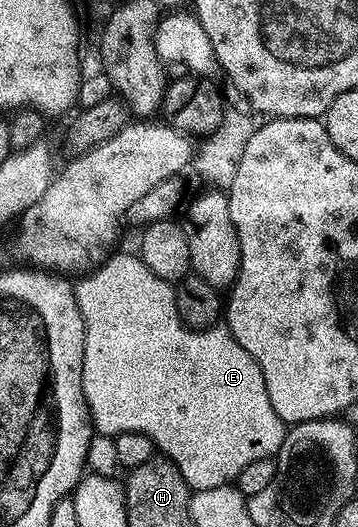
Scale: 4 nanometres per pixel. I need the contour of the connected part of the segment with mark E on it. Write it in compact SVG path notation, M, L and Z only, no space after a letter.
M136 253L117 254L114 258L106 257L96 269L86 273L76 283L75 289L79 312L85 321L83 396L85 403L89 405L89 416L98 435L145 434L153 441L154 447L164 457L172 460L179 468L179 472L183 472L183 480L187 480L189 489L193 492L230 485L239 476L239 472L243 472L243 468L247 468L247 464L252 464L260 458L276 455L276 450L285 442L287 423L277 415L275 408L271 408L271 396L267 396L267 384L263 380L263 372L259 368L259 364L255 364L255 360L247 352L247 348L243 348L243 344L239 344L239 340L235 340L235 336L231 336L228 326L218 324L209 327L208 330L189 329L181 321L177 311L177 295L174 287L159 276L155 276L155 272L151 272L147 268L147 264L141 261Z

